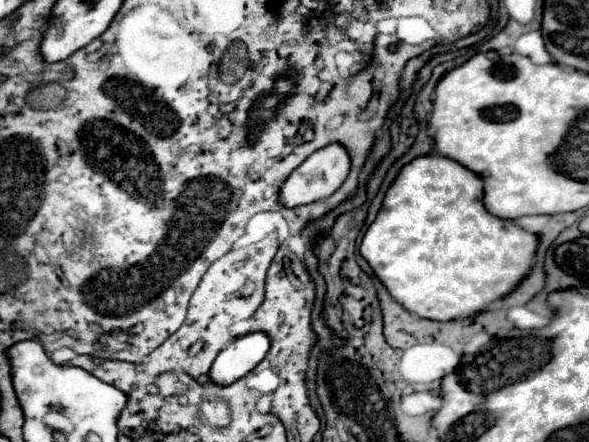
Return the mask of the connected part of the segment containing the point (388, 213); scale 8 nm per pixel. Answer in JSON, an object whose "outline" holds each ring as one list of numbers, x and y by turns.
{"outline":[[439,155,417,157,401,169,389,187,377,219,361,241,361,255,369,261,373,273,385,283,393,299,403,307,409,307,415,315,433,321,475,317,491,303,515,291,533,267,539,235,515,225,511,219,491,215,485,209,483,193,483,179,477,173]]}

